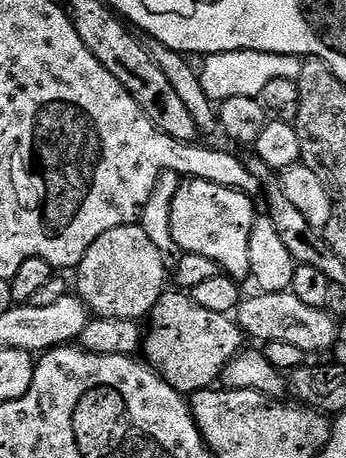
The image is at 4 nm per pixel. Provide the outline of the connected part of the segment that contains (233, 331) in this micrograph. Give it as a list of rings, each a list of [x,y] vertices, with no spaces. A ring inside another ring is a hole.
[[[165,292],[150,315],[152,327],[142,338],[142,358],[170,388],[191,396],[199,390],[215,387],[224,369],[246,346],[246,335],[235,317],[222,312],[209,312],[187,293]]]

